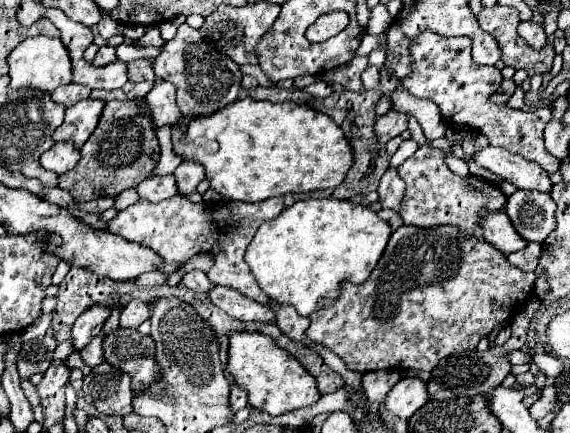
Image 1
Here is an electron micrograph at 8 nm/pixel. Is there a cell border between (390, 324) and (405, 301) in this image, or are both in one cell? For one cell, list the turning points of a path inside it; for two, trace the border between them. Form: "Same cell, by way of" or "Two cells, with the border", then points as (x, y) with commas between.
Same cell, by way of (404, 315)

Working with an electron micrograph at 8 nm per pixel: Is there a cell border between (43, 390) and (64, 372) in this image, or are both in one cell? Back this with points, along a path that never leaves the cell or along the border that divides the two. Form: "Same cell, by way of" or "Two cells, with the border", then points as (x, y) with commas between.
Same cell, by way of (56, 385)

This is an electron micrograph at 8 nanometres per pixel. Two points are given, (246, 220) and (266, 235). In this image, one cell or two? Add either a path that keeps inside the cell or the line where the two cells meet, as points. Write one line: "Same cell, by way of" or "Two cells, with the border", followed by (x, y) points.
Two cells, with the border (262, 290), (255, 277), (251, 276), (249, 265), (244, 261), (244, 253), (250, 241), (254, 238), (258, 227), (264, 221), (277, 217), (285, 208)

